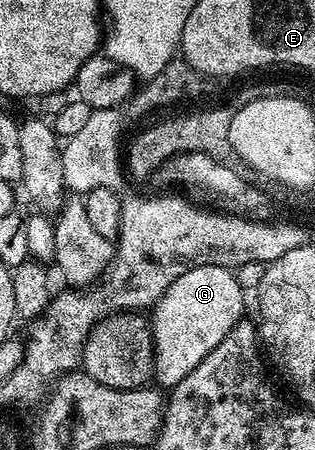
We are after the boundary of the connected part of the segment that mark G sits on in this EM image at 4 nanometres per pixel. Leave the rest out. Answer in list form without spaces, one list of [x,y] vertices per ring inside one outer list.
[[[200,265],[196,269],[188,269],[188,273],[176,277],[176,281],[172,281],[172,285],[168,285],[164,297],[160,297],[160,301],[155,303],[152,308],[152,314],[154,314],[154,317],[152,315],[153,378],[159,388],[173,389],[177,383],[184,381],[184,377],[188,377],[188,373],[192,373],[192,369],[196,369],[196,365],[200,365],[200,361],[204,361],[204,357],[208,357],[208,353],[212,353],[212,349],[216,349],[216,345],[220,345],[220,341],[224,341],[224,337],[228,337],[230,330],[237,323],[243,322],[242,298],[244,298],[244,292],[238,283],[237,274],[228,267]]]

